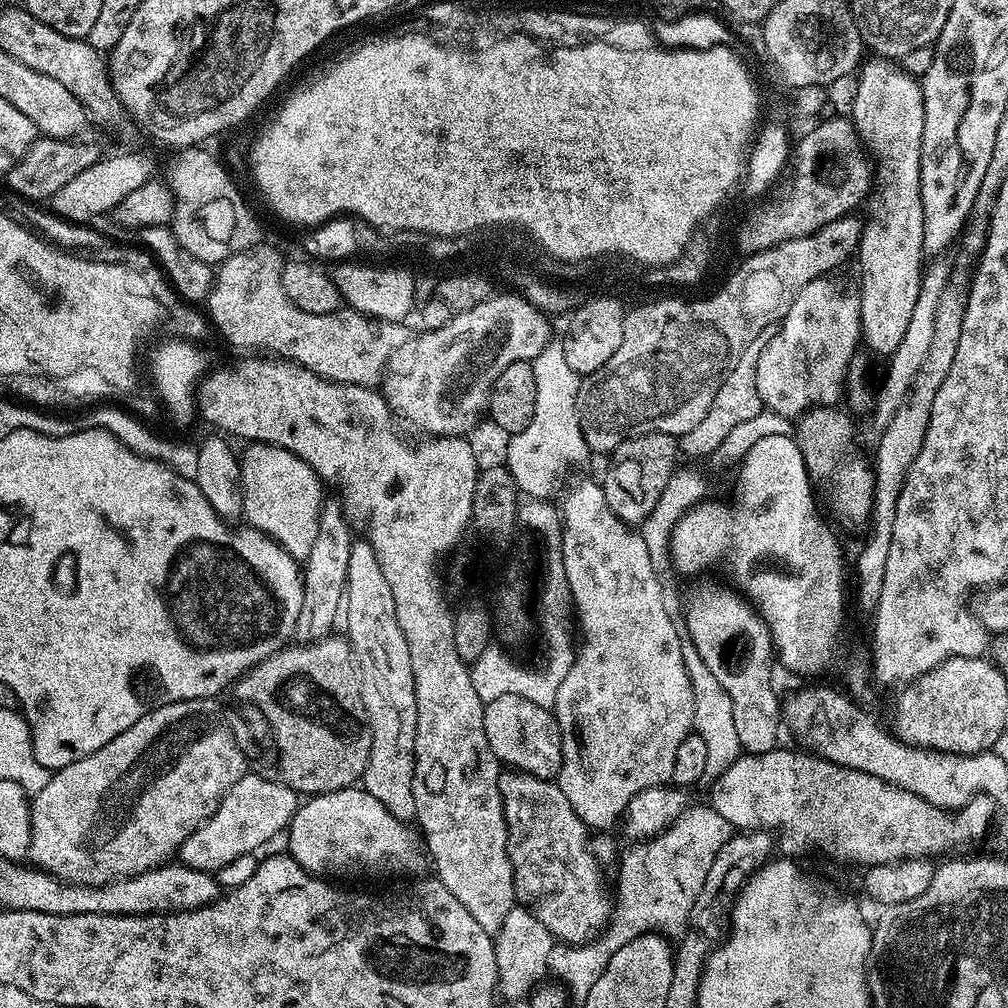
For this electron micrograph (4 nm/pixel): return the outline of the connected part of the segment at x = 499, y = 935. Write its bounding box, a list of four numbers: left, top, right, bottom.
[495,906,554,1001]

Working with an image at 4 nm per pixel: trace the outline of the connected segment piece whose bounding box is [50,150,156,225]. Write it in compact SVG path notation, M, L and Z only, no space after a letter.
M124 150L121 156L105 155L94 166L82 170L58 194L54 194L50 201L53 213L73 224L87 225L90 220L96 220L103 212L111 213L126 198L126 194L134 194L138 186L153 179L156 164L144 153L144 150Z

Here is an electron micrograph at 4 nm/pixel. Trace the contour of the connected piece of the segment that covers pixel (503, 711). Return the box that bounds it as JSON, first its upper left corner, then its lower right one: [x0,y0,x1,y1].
[484,694,562,780]

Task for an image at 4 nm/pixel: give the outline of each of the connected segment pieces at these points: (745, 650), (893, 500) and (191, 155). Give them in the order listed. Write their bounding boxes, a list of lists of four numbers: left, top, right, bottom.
[[683,578,782,754],[856,286,968,610],[166,146,260,266]]

